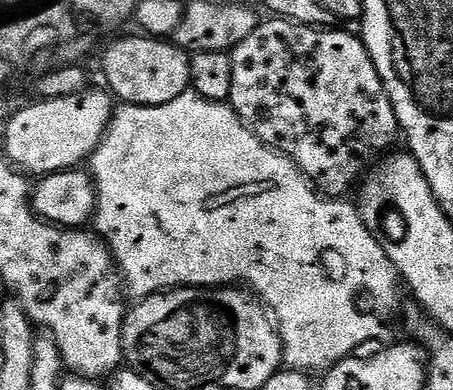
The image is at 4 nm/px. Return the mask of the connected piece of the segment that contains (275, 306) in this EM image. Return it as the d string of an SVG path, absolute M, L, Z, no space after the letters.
M194 90L182 92L177 98L173 98L173 102L165 102L161 106L120 103L112 111L111 124L107 127L103 140L89 157L89 175L95 181L94 231L110 248L111 255L119 266L126 291L130 295L132 292L135 298L146 298L168 291L169 284L165 281L147 280L147 276L179 276L173 281L177 288L246 286L262 301L279 329L279 338L283 342L283 364L288 369L308 374L314 373L314 368L326 369L350 357L354 348L361 347L370 338L371 320L367 316L372 316L375 320L387 320L394 314L395 303L399 300L399 288L401 292L400 277L377 238L373 238L373 234L360 218L358 207L354 203L346 204L346 199L328 198L320 194L291 159L270 148L268 144L263 144L261 138L254 136L242 122L236 123L235 128L235 168L219 168L223 164L219 155L227 156L231 152L231 128L225 121L219 120L219 111L222 108L225 108L224 101L206 100Z

